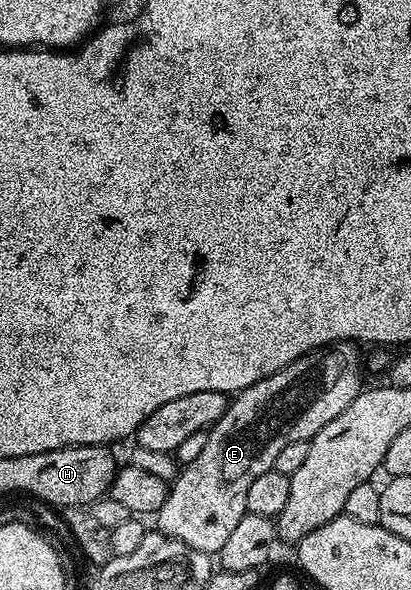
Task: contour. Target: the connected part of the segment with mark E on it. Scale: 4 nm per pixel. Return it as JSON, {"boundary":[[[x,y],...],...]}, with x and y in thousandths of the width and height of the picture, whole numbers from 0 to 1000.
{"boundary":[[[820,578],[788,592],[764,592],[684,622],[684,629],[637,639],[603,659],[569,668],[547,703],[538,703],[538,710],[528,710],[528,717],[504,729],[506,744],[489,771],[470,783],[448,786],[426,814],[414,817],[401,853],[382,871],[384,902],[491,937],[530,939],[533,931],[547,927],[577,886],[586,886],[586,880],[603,869],[606,824],[645,805],[645,798],[669,793],[674,764],[689,763],[701,751],[754,747],[771,737],[771,731],[781,731],[781,724],[791,724],[791,717],[820,710],[820,703],[830,703],[830,697],[839,697],[839,690],[849,690],[849,683],[859,683],[859,676],[886,658],[873,592],[876,586],[861,578]]]}

